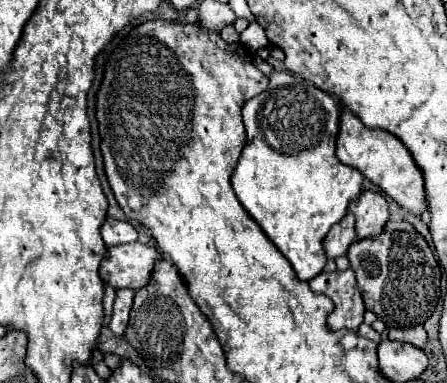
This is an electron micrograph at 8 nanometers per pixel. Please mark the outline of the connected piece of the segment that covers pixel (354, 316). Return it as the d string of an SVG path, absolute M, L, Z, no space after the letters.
M323 271L309 281L309 287L315 293L323 293L333 299L335 311L327 319L331 329L357 329L363 323L365 305L357 287L355 271Z

